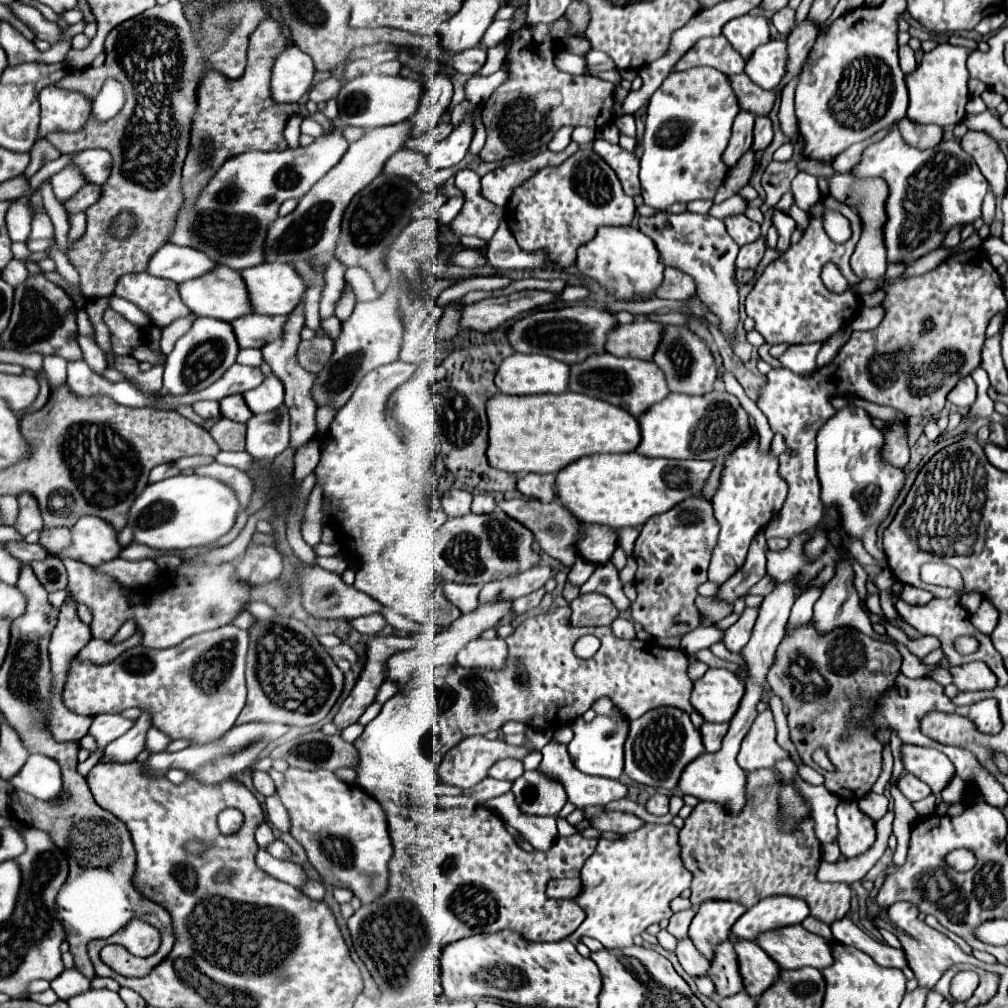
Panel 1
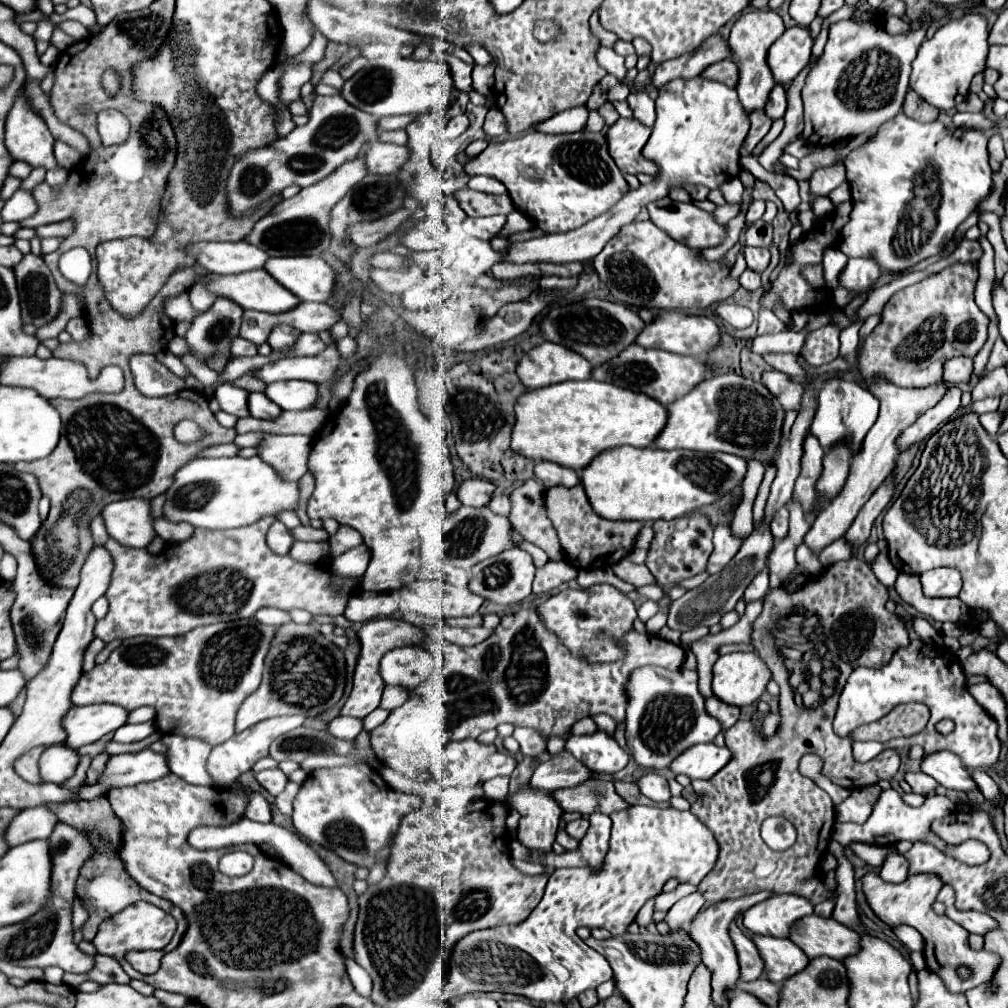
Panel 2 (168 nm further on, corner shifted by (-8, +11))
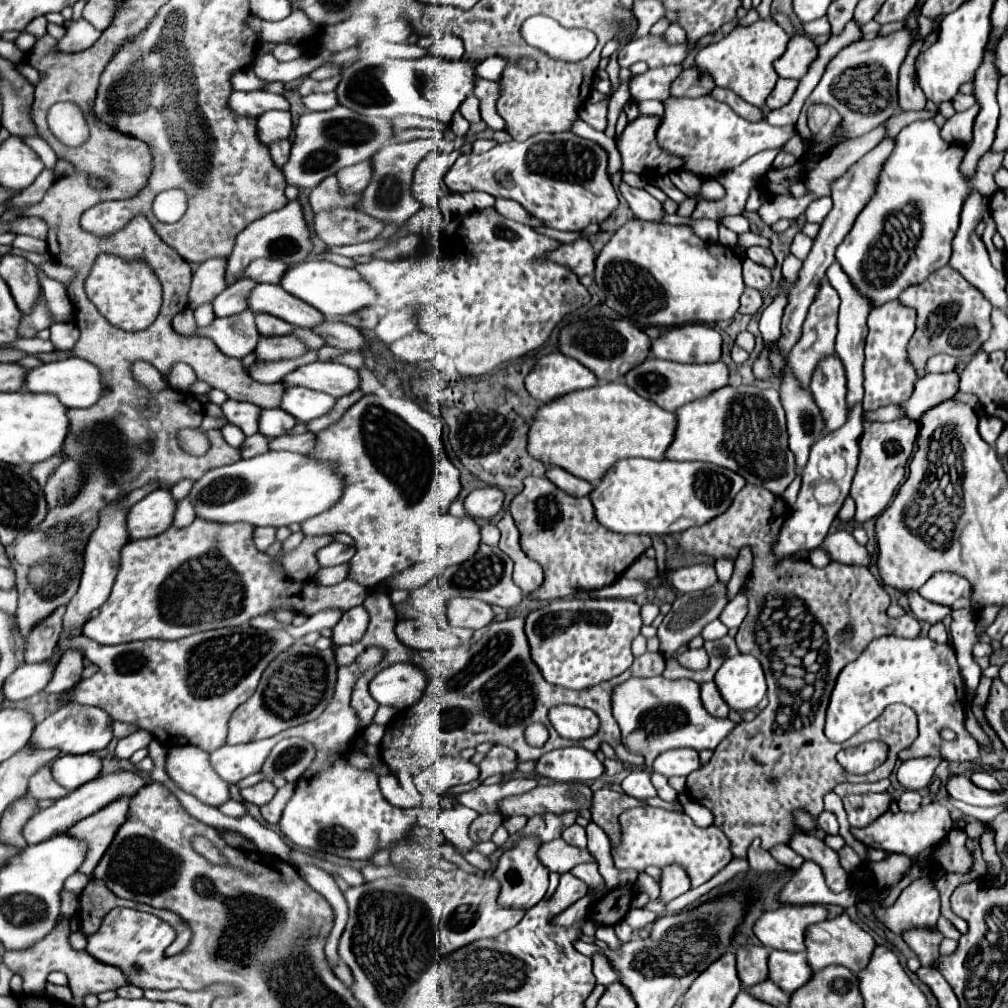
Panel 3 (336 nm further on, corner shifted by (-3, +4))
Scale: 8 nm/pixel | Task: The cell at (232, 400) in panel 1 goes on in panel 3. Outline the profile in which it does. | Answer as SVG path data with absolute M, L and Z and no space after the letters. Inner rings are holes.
M262 409L260 421L258 421L258 431L266 437L280 437L286 435L292 427L296 425L296 419L288 415L282 409Z

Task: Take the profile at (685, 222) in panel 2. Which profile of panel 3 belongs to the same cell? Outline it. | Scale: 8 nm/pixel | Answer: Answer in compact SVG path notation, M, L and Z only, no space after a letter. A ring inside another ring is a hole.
M622 183L620 191L622 191L624 199L630 203L632 211L638 219L662 223L662 219L666 217L664 205L658 199L654 199L650 193L646 193L644 189L634 189L634 187L628 187L626 183Z

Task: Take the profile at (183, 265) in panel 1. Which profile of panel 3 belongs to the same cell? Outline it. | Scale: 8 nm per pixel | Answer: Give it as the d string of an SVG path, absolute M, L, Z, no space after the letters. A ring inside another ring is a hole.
M254 259L254 263L250 263L250 267L246 267L246 271L242 271L242 275L238 275L238 279L244 277L244 279L254 279L258 283L278 283L286 269L288 269L288 265L284 265L282 261Z

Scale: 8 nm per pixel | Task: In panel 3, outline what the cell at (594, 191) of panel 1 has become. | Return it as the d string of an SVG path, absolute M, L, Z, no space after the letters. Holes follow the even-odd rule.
M570 131L538 133L526 141L500 143L482 155L464 153L448 169L444 183L454 193L486 191L498 199L512 199L546 227L580 231L590 223L600 225L618 207L606 167L608 153L598 143Z

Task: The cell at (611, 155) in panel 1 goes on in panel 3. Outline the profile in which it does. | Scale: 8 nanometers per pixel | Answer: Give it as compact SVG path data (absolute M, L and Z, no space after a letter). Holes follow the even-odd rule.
M640 115L616 137L616 147L622 157L622 171L632 171L646 181L654 181L656 177L668 175L682 167L678 157L672 157L658 147L658 125L660 117Z

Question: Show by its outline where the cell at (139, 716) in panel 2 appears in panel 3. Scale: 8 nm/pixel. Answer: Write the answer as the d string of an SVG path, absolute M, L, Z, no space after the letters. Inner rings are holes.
M114 721L114 737L116 739L122 739L134 731L138 731L140 727L134 725L134 723L122 723L122 721Z

